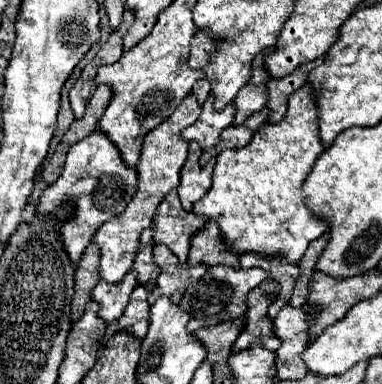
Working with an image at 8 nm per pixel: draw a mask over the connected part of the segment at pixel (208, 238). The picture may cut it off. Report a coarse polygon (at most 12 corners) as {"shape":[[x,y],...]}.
{"shape":[[207,223],[191,239],[187,265],[239,267]]}

